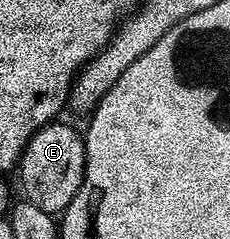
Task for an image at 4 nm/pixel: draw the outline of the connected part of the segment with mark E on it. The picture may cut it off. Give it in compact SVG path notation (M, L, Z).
M53 122L38 129L24 147L18 165L23 199L38 206L38 210L53 214L63 213L70 206L74 194L78 194L78 186L82 186L86 166L83 135L79 131L75 132L70 125L60 123Z

